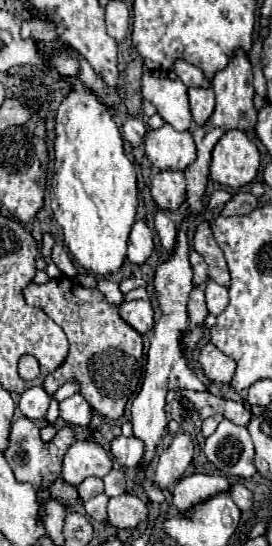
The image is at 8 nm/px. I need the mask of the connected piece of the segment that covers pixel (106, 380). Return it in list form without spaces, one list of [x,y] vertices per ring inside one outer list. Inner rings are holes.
[[[66,277],[50,279],[44,285],[26,285],[24,299],[58,323],[70,341],[66,363],[44,381],[46,393],[54,395],[66,381],[78,381],[82,387],[80,393],[96,413],[112,421],[122,417],[124,405],[138,389],[142,377],[142,335],[120,317],[118,307],[106,303],[98,289],[84,289]]]

